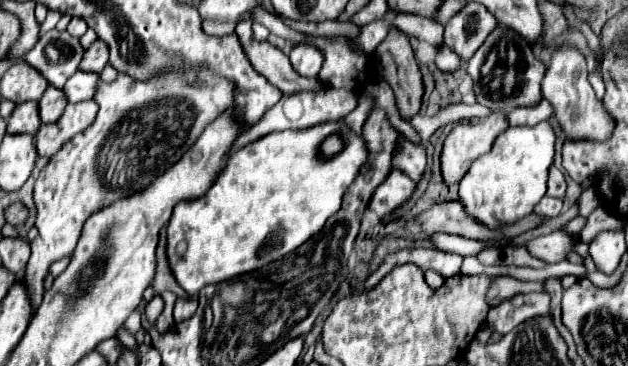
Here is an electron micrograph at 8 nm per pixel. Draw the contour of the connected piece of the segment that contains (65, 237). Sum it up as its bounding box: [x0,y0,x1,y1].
[24,69,234,309]

